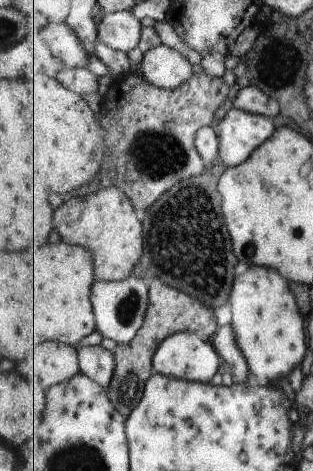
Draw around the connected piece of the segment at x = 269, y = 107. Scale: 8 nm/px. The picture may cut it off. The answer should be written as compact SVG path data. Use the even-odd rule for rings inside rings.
M255 86L240 88L233 101L233 107L266 118L273 118L281 113L280 103L267 97L264 91Z

